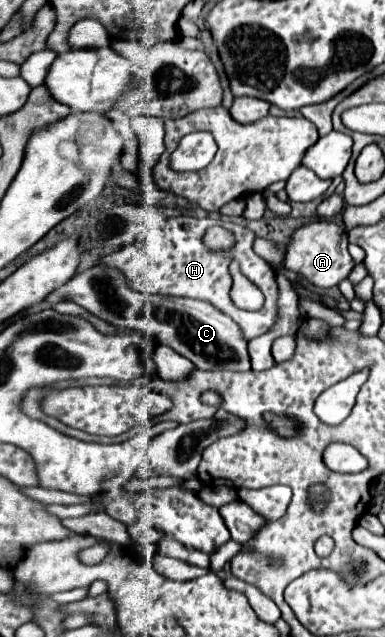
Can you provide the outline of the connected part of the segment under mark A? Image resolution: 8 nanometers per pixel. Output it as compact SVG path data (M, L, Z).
M317 220L317 222L309 222L305 226L299 226L293 234L291 234L291 242L285 250L285 268L305 276L311 284L319 286L319 288L331 288L337 286L341 280L345 280L351 272L351 268L355 266L353 258L347 252L347 234L341 228L341 224L331 222L331 220Z

